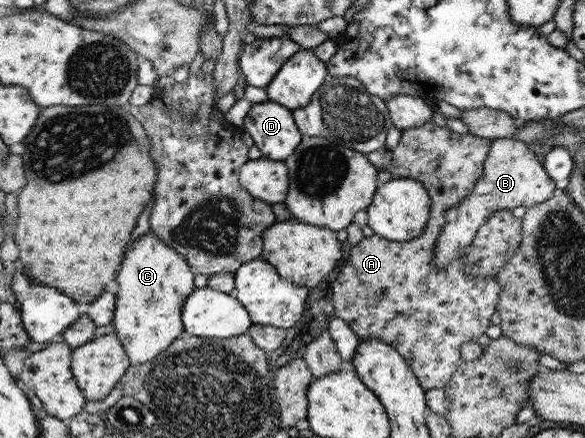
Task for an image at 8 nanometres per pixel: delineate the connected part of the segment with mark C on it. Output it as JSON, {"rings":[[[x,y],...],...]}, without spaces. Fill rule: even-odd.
{"rings":[[[152,230],[130,242],[122,274],[115,278],[115,313],[113,326],[125,347],[125,354],[133,365],[151,362],[174,339],[186,335],[182,323],[182,304],[194,292],[193,271],[176,250],[162,242]]]}

